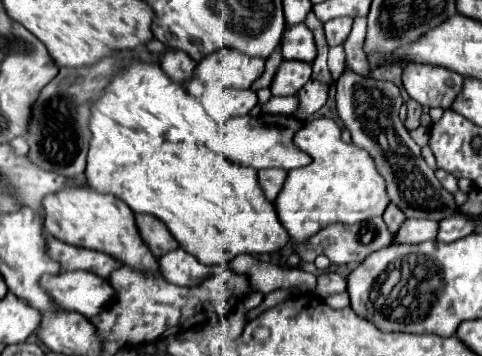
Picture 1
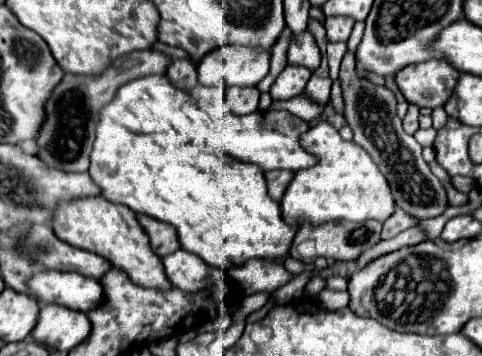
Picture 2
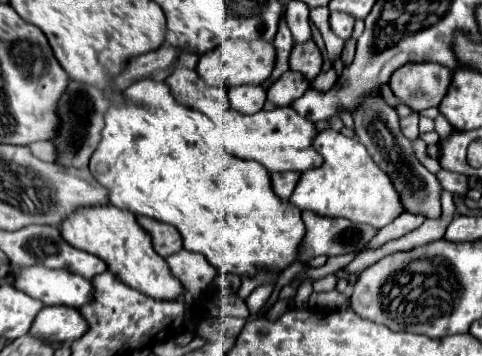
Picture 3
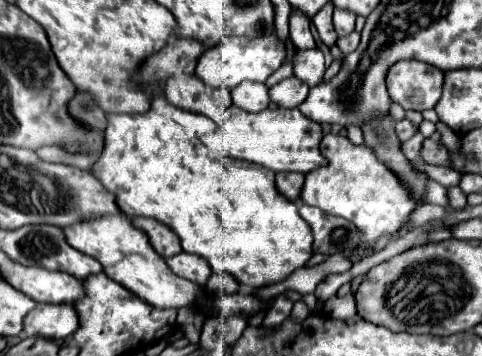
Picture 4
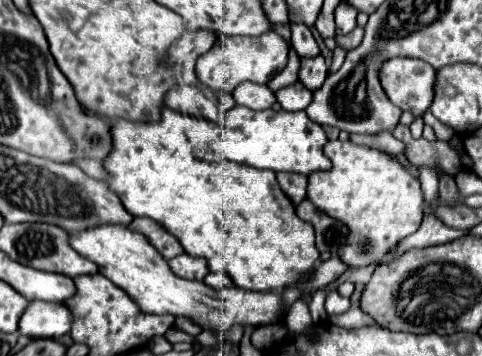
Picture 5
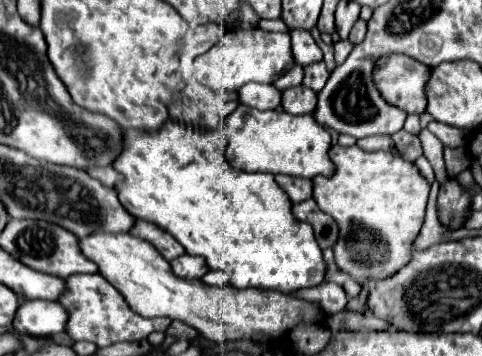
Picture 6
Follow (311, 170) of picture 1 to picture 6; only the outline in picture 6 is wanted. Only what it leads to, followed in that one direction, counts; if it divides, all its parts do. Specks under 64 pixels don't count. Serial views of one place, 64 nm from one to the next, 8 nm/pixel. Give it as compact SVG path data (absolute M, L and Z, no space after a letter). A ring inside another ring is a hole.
M330 146L330 160L336 166L336 172L332 176L314 176L314 194L318 208L326 214L330 214L338 226L340 226L340 238L334 246L334 258L342 272L350 274L354 280L360 278L384 278L392 276L392 272L400 270L412 252L412 242L418 236L422 222L424 222L424 210L428 202L430 186L420 176L418 168L412 162L406 162L402 156L394 152L366 152L360 146Z

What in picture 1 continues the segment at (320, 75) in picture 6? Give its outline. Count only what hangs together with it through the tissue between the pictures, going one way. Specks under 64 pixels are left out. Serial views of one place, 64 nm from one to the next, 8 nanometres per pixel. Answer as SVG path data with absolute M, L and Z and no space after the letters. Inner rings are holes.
M292 24L292 28L286 26L280 42L280 50L286 60L312 62L316 58L314 36L304 24Z

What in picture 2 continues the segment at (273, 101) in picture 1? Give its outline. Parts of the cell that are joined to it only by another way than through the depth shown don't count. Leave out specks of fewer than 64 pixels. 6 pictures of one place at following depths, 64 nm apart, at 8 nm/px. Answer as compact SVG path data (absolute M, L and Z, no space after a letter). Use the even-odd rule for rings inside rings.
M304 94L294 96L292 100L286 100L286 102L274 100L270 108L272 108L272 110L286 110L286 112L292 112L294 116L300 116L300 118L306 120L306 122L314 120L314 118L320 116L320 112L322 112L322 106L314 104L314 102L312 102L310 98L306 98Z

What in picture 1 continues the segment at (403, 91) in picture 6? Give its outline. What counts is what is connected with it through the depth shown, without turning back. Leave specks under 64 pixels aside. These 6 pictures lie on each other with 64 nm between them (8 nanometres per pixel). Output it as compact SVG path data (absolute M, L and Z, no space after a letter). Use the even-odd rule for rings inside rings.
M406 64L402 84L410 98L422 106L450 108L464 86L464 78L442 66Z

